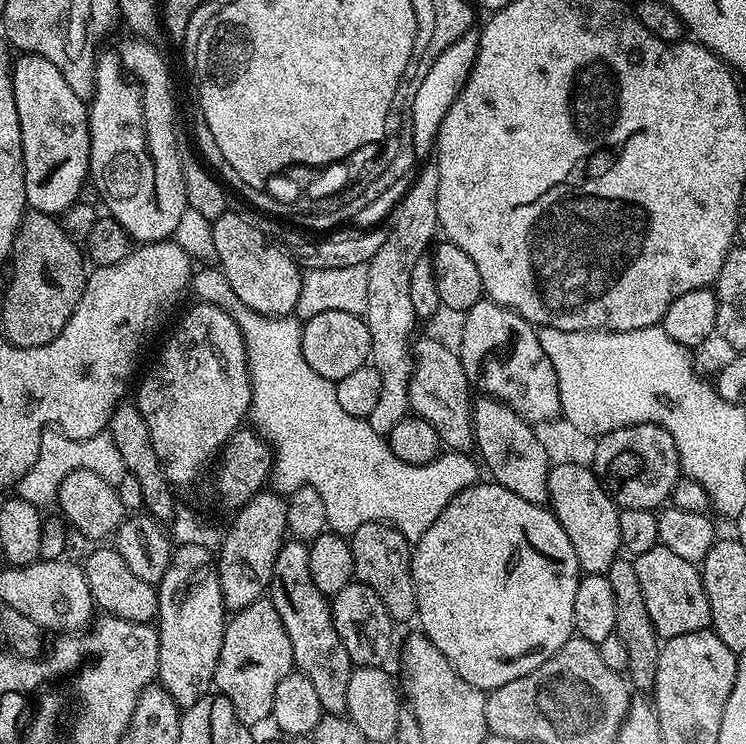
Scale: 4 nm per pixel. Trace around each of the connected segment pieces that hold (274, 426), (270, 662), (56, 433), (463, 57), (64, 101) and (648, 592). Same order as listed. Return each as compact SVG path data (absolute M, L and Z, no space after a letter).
M204 266L200 269L193 271L191 295L196 295L197 301L226 310L240 327L244 353L248 356L248 377L252 380L250 424L271 449L270 484L275 491L291 494L299 488L310 487L322 494L328 527L337 536L351 537L358 526L379 520L381 524L391 524L408 541L415 542L426 534L426 530L430 530L438 514L442 514L442 510L462 489L477 483L477 461L472 461L471 455L462 452L445 451L428 464L411 464L402 462L402 458L394 458L394 450L390 450L387 439L377 434L365 417L346 414L346 410L338 406L335 383L310 370L310 362L306 362L302 354L302 324L299 319L291 315L263 316L250 310L240 301L238 294L234 294L219 267Z
M261 598L250 602L250 606L231 613L224 625L224 641L220 657L216 663L215 687L219 695L232 703L238 718L244 724L257 726L272 715L274 706L274 690L278 690L278 682L294 671L292 651L290 650L290 634L286 634L286 626L282 626L282 618L278 618L278 610L274 610L271 599Z
M45 430L40 434L40 446L34 466L26 470L26 474L19 482L19 499L37 506L44 506L47 500L55 501L66 474L74 470L90 470L113 486L120 484L126 475L122 454L118 454L118 446L114 446L111 436L101 434L85 440L72 440L59 430Z
M473 28L464 32L442 52L441 57L434 62L429 73L422 80L416 96L414 96L414 105L412 106L413 148L417 161L422 162L431 157L442 120L449 112L450 106L455 102L457 94L461 92L462 86L468 80L479 45L480 32L477 29Z
M20 54L15 57L12 65L12 89L14 90L14 106L18 106L18 122L22 130L22 154L24 155L24 181L26 182L26 198L28 199L28 208L34 212L47 212L49 214L59 214L72 204L77 203L81 199L80 191L83 190L84 184L86 188L86 181L89 179L90 173L88 171L88 159L90 158L90 130L88 129L88 109L89 105L82 99L78 98L78 94L74 94L74 90L70 90L70 85L66 82L66 78L62 78L62 70L58 70L58 66L54 66L54 62L46 62L46 58L41 56L29 56L27 54Z
M662 543L646 550L646 554L635 557L634 563L650 620L661 641L678 638L678 634L694 634L711 629L710 602L706 598L704 578L697 565L686 562L686 558L674 554L674 550Z

